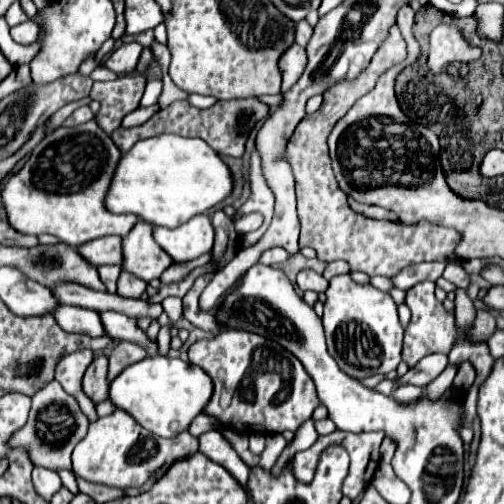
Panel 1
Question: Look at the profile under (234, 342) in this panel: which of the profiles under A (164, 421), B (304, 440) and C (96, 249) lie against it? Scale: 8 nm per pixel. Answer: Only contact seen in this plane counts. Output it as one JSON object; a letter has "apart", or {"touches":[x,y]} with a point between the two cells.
{"A":{"touches":[208,376]},"B":{"touches":[302,423]},"C":"apart"}

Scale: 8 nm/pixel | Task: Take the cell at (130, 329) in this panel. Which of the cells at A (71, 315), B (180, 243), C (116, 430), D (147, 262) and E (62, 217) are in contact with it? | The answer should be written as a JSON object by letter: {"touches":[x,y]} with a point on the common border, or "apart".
{"A":{"touches":[101,324]},"B":"apart","C":"apart","D":"apart","E":"apart"}

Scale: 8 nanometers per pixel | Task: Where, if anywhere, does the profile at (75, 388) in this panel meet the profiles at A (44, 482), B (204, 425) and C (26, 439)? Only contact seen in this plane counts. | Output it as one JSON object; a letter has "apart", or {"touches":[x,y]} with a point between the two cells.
{"A":"apart","B":"apart","C":{"touches":[74,398]}}

